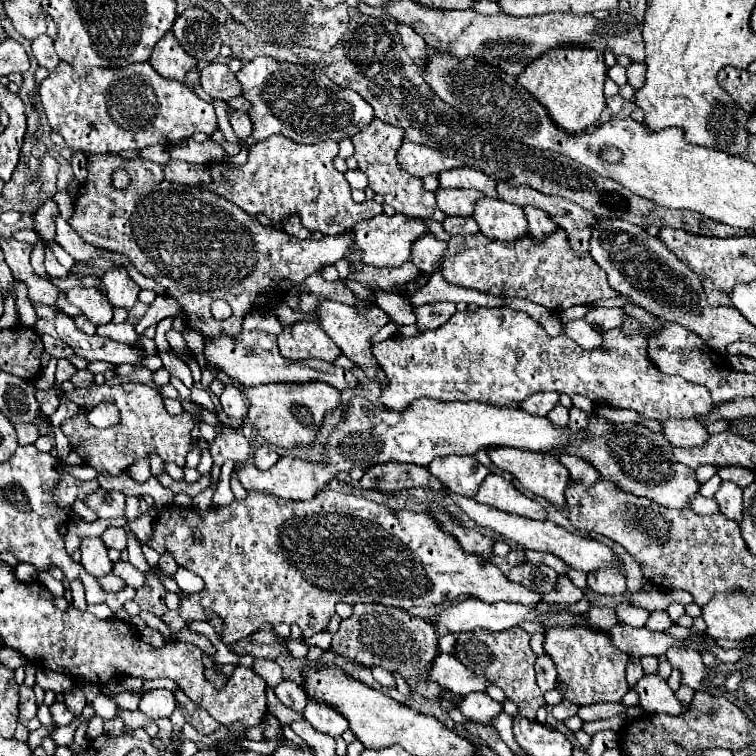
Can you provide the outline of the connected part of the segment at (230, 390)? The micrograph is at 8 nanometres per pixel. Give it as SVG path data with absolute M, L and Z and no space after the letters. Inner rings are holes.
M227 385L225 391L223 391L223 395L221 395L219 399L221 399L221 409L223 409L223 413L225 413L231 421L239 421L239 419L243 419L243 417L247 415L249 401L247 401L247 397L245 397L239 389L235 389L233 385Z

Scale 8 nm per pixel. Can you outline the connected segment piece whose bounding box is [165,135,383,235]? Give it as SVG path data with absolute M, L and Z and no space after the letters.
M273 135L249 149L245 165L229 167L227 163L193 165L185 161L169 161L165 165L165 179L207 187L253 217L263 213L273 223L283 223L289 215L297 213L305 229L321 231L325 235L341 235L351 231L359 221L379 215L383 207L373 199L363 203L351 199L351 187L345 181L345 175L333 165L337 151L339 143L331 139L315 145L299 145L281 135Z

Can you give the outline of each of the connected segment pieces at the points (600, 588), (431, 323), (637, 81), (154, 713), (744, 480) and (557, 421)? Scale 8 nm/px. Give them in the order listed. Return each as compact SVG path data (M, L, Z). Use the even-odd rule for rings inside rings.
M601 569L601 571L593 571L587 575L587 585L591 587L593 593L597 595L623 595L627 591L625 585L625 575L621 575L621 571L613 571L613 569Z
M423 305L423 307L415 309L415 317L417 317L419 331L431 331L431 329L437 329L437 327L441 327L441 325L447 323L445 317L443 317L443 307L441 309L431 309L429 305ZM431 311L439 313L437 319L435 319L435 315L431 315Z
M631 63L627 67L627 83L635 89L639 89L645 83L645 65L643 63Z
M151 689L151 691L143 693L139 711L143 711L151 719L171 717L171 713L175 711L175 697L167 689Z
M719 467L717 469L717 475L721 477L721 481L737 483L743 489L749 487L749 483L755 479L755 473L749 471L749 469L743 469L743 467Z
M557 405L549 415L547 419L555 425L555 427L565 427L569 423L569 411L563 407L563 405Z

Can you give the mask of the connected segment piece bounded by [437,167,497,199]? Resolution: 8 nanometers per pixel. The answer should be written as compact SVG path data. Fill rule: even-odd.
M459 167L459 169L449 169L449 171L441 171L437 175L439 179L439 187L441 189L449 189L449 187L473 187L477 191L481 191L485 197L497 199L497 191L493 185L493 179L487 177L481 171L469 169L469 167Z

